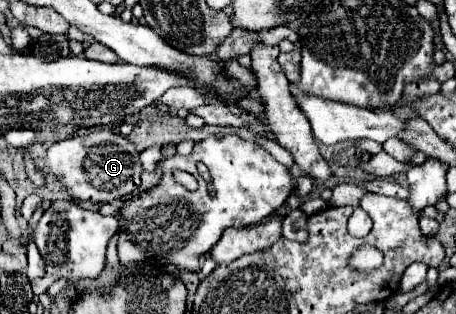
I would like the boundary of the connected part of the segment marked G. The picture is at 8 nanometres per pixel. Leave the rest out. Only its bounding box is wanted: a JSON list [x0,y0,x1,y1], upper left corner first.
[46,130,142,202]

